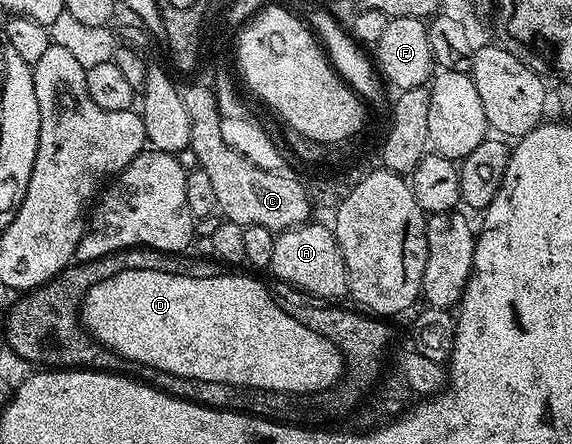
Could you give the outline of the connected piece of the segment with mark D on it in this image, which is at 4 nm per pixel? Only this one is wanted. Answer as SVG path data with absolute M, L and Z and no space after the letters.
M129 269L117 273L111 279L101 281L88 289L87 295L81 304L81 322L87 328L88 333L91 334L92 339L97 340L103 347L108 347L114 355L118 355L120 359L128 364L139 363L140 368L152 367L156 373L163 374L164 371L167 375L176 375L176 380L179 381L196 379L206 384L224 383L234 387L256 387L257 389L269 389L270 391L287 391L290 395L314 395L316 393L330 392L345 375L343 354L340 353L338 346L330 343L326 335L301 325L301 321L297 321L291 316L288 308L277 305L277 301L271 296L266 282L264 284L258 283L257 280L250 279L247 275L230 275L230 273L222 275L174 275L173 273L154 271L153 269Z

